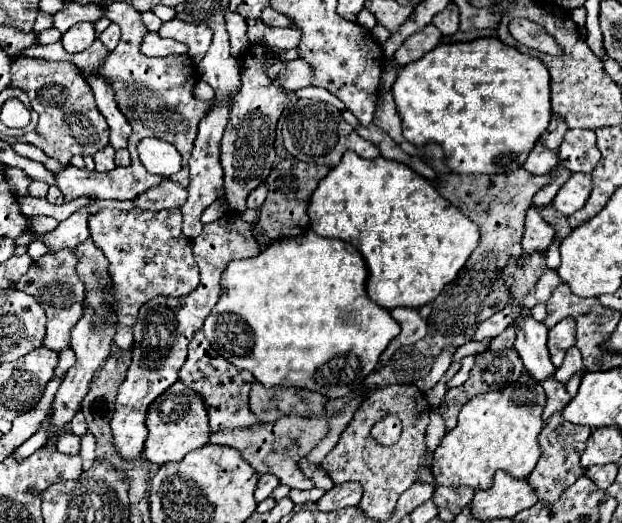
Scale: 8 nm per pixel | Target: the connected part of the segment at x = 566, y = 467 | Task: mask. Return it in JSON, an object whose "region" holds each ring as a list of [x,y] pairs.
{"region":[[[554,413],[552,417],[544,421],[544,427],[538,433],[538,445],[542,449],[542,455],[540,455],[538,465],[526,479],[528,485],[534,489],[534,493],[538,495],[538,503],[552,507],[554,503],[558,503],[562,493],[570,485],[574,485],[580,475],[584,475],[584,469],[580,465],[580,455],[584,451],[588,435],[590,435],[590,427],[582,427],[582,425],[564,421],[562,413]]]}

